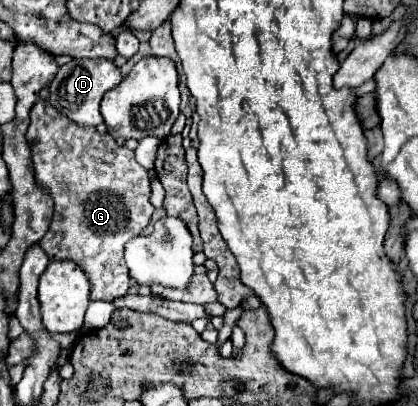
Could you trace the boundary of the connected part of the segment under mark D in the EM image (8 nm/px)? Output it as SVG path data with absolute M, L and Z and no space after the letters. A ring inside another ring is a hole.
M70 60L68 64L58 68L58 74L54 76L50 90L50 104L60 112L66 114L72 122L78 122L86 128L96 128L102 122L100 102L104 94L112 88L116 88L122 82L120 70L114 66L112 60Z

